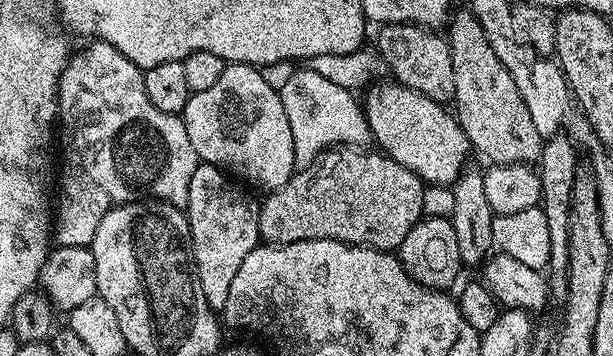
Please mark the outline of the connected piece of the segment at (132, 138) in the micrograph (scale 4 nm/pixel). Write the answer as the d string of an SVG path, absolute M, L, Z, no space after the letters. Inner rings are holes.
M100 40L90 41L86 50L81 50L72 55L65 64L65 70L59 79L59 93L57 95L57 117L59 119L59 146L65 151L59 154L59 186L61 182L61 195L55 198L55 242L57 246L88 246L92 247L95 240L95 232L99 228L99 220L115 206L124 206L127 202L138 201L142 196L148 196L153 200L170 202L172 206L185 207L187 204L187 192L191 188L191 176L199 165L199 159L195 148L191 148L191 136L187 136L185 120L181 114L168 114L155 104L147 96L145 76L140 66L136 66L119 48Z

